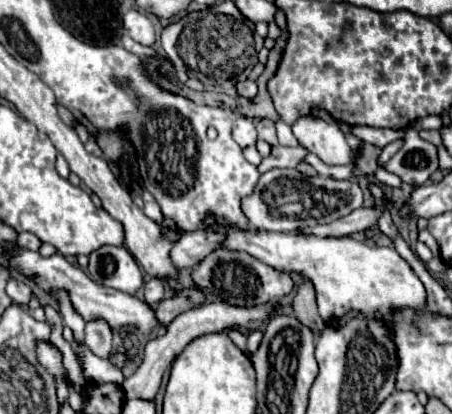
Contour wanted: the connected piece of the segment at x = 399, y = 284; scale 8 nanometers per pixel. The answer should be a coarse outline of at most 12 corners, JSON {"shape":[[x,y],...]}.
{"shape":[[219,225],[221,249],[311,281],[325,323],[425,309],[393,247]]}

